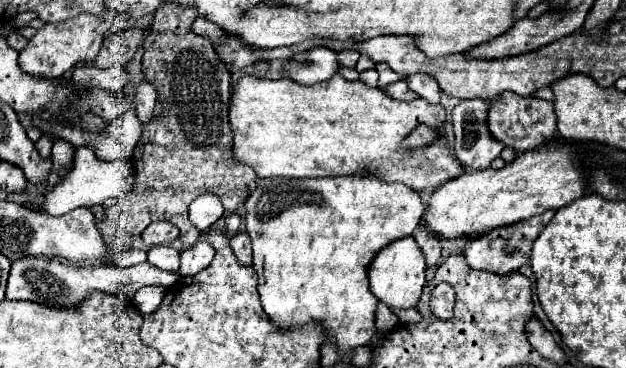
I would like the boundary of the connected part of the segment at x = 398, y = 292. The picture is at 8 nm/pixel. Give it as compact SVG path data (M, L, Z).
M412 235L396 239L386 247L382 247L370 261L370 267L368 267L370 289L388 307L400 307L400 309L416 307L424 287L424 269L426 269L426 261L416 239Z

